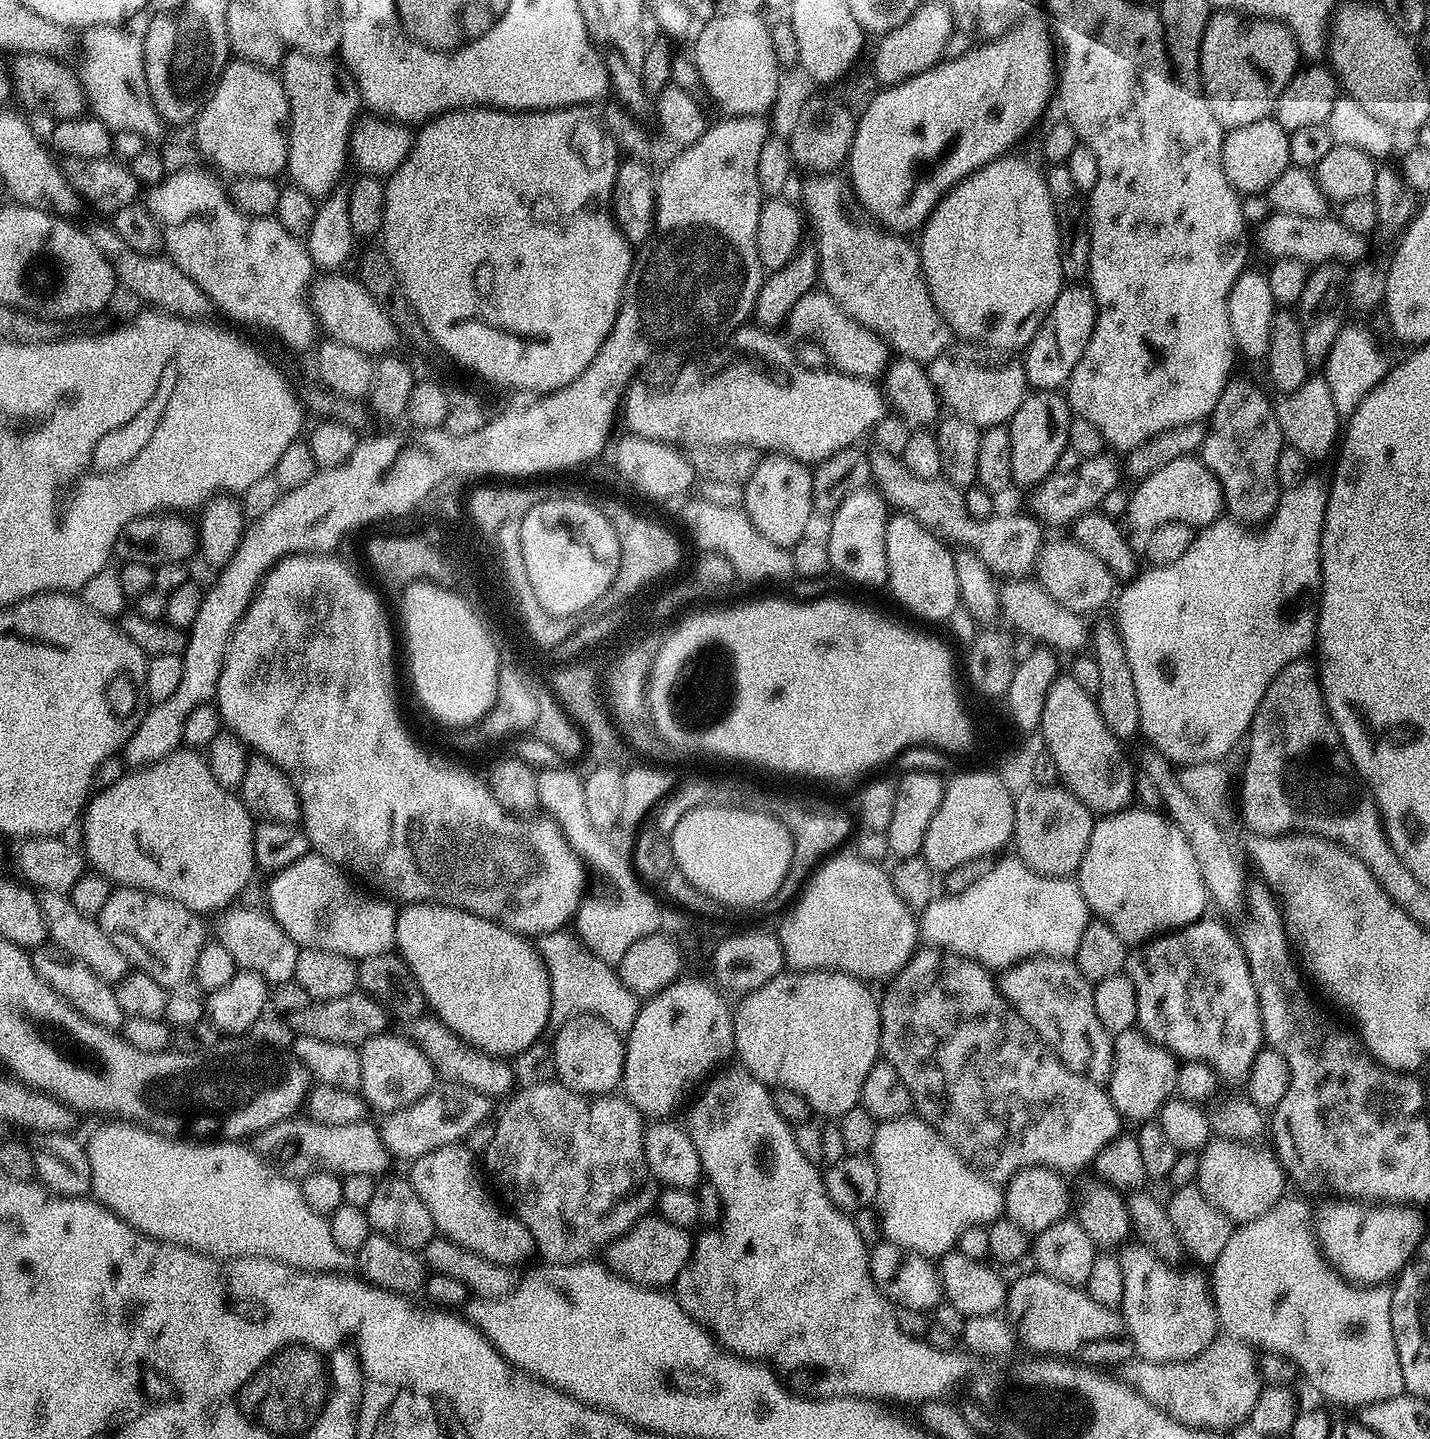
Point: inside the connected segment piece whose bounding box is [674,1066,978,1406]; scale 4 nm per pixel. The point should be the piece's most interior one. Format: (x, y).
(784, 1279)

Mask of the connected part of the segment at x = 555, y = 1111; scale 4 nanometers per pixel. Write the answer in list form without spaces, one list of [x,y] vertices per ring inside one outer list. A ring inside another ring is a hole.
[[[532,1082],[529,1084],[532,1084],[529,1088],[522,1089],[520,1093],[517,1091],[507,1101],[509,1104],[501,1110],[500,1117],[498,1117],[499,1112],[495,1117],[494,1142],[490,1142],[490,1146],[482,1154],[483,1171],[486,1173],[490,1184],[490,1179],[492,1179],[493,1185],[491,1184],[491,1187],[493,1189],[496,1187],[500,1191],[501,1197],[499,1196],[499,1199],[507,1205],[513,1216],[520,1219],[522,1226],[526,1226],[526,1230],[530,1230],[530,1238],[534,1238],[534,1246],[538,1256],[541,1256],[539,1258],[541,1261],[549,1264],[579,1264],[591,1261],[595,1257],[592,1255],[596,1251],[597,1255],[608,1245],[613,1244],[620,1236],[626,1235],[643,1216],[649,1215],[656,1207],[658,1181],[652,1176],[644,1153],[645,1117],[641,1116],[637,1108],[620,1094],[584,1095],[567,1089],[559,1082]]]

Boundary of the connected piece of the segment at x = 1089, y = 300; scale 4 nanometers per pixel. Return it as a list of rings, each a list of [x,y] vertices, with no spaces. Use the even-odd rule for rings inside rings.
[[[1072,282],[1060,289],[1054,306],[1050,306],[1050,314],[1046,314],[1042,326],[1038,326],[1038,334],[1034,334],[1022,356],[1029,389],[1060,390],[1067,385],[1074,366],[1084,357],[1095,321],[1096,300],[1091,288]]]

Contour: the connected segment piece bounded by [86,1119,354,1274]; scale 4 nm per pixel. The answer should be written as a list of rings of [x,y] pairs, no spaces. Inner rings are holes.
[[[113,1119],[111,1122],[100,1122],[100,1125],[93,1130],[92,1137],[86,1140],[88,1157],[90,1158],[90,1178],[92,1179],[91,1195],[118,1218],[125,1220],[131,1228],[137,1228],[142,1234],[146,1234],[154,1240],[164,1240],[168,1244],[177,1244],[195,1252],[202,1252],[205,1256],[217,1258],[261,1256],[262,1258],[270,1258],[274,1262],[282,1262],[286,1266],[297,1268],[303,1272],[351,1273],[354,1268],[353,1253],[334,1246],[334,1237],[330,1234],[328,1216],[310,1210],[310,1206],[306,1206],[306,1198],[302,1198],[299,1183],[293,1177],[283,1176],[281,1172],[276,1172],[269,1164],[264,1163],[264,1159],[255,1150],[249,1145],[247,1148],[246,1145],[247,1143],[244,1142],[181,1142],[179,1139],[161,1136],[158,1132],[141,1128],[139,1124],[131,1122],[118,1119]]]

